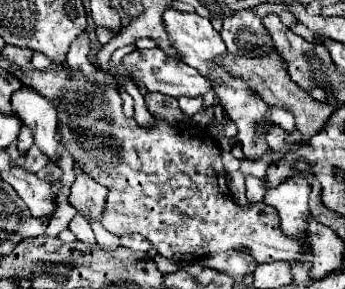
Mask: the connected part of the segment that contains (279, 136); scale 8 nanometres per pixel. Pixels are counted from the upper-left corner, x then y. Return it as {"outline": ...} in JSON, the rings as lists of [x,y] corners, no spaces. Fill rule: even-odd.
{"outline":[[[280,126],[270,128],[268,142],[270,142],[270,148],[272,148],[272,150],[280,150],[280,148],[286,144],[286,130],[280,128]]]}

